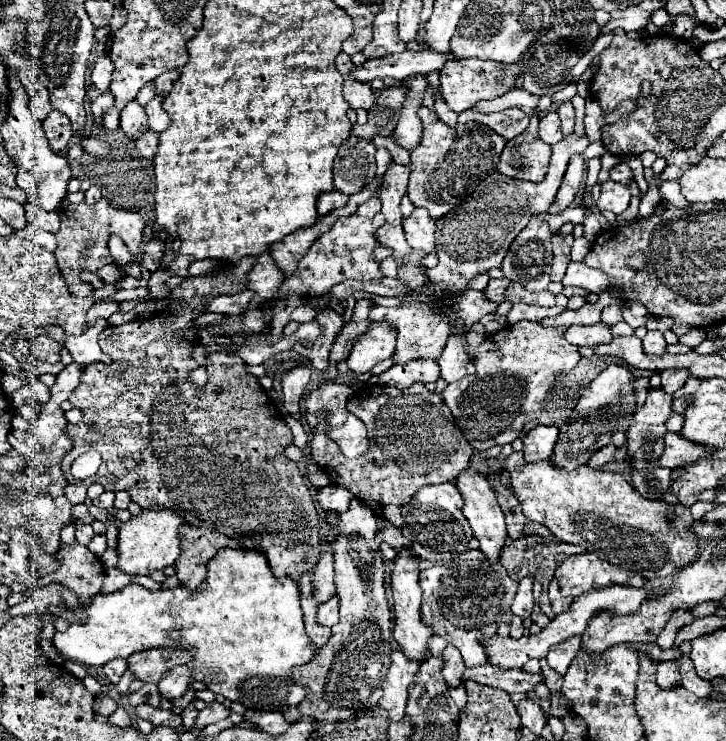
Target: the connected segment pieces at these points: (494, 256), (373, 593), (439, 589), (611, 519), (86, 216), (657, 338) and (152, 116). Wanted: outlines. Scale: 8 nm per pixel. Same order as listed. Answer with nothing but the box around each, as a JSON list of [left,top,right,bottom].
[[329,133,589,363],[293,499,397,721],[419,551,517,667],[506,451,697,579],[55,199,145,279],[643,331,667,357],[145,97,169,131]]

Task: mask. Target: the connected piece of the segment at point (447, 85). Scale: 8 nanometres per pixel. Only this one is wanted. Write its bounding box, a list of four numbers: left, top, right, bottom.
[441,57,517,113]

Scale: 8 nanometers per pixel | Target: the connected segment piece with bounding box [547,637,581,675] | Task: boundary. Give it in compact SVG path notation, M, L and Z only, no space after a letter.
M577 637L565 639L565 643L559 643L557 647L553 647L553 651L549 651L549 655L547 655L549 667L553 667L555 671L559 671L563 675L571 663L571 659L577 657L579 649L581 649L581 639L577 639Z

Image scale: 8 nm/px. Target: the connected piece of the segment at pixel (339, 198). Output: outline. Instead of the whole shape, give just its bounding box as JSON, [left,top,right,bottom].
[317,191,349,217]

